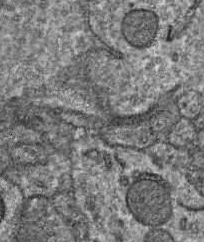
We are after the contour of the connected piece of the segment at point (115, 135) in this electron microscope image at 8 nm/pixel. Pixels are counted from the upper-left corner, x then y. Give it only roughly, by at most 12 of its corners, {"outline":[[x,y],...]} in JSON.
{"outline":[[147,123],[106,124],[108,145],[139,150],[160,138]]}

